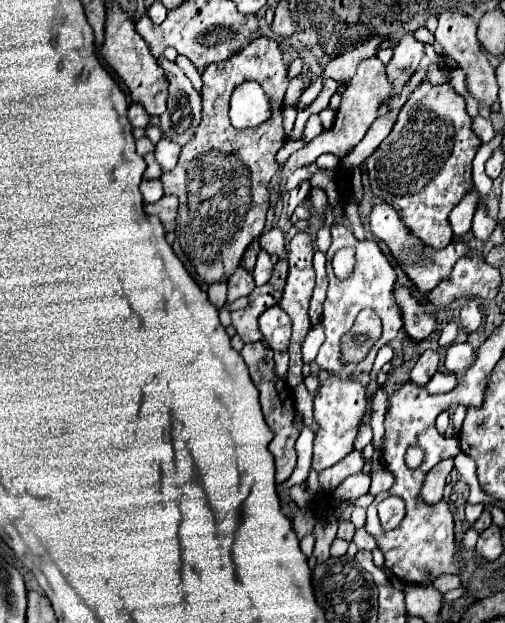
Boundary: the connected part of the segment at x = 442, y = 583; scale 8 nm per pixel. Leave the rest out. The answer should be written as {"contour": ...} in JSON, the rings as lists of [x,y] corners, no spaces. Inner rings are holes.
{"contour":[[[444,574],[444,576],[440,576],[440,578],[434,582],[434,588],[440,590],[442,594],[444,594],[444,592],[450,592],[450,590],[454,590],[454,588],[460,588],[460,586],[462,586],[462,580],[460,580],[458,576],[450,576],[450,574]]]}

